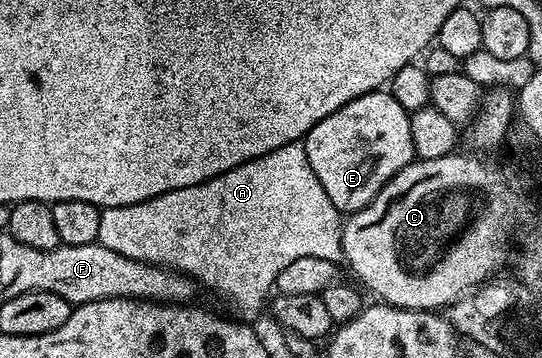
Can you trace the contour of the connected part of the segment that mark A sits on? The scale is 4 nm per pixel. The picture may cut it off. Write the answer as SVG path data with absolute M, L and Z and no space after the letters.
M298 142L279 146L279 150L243 162L235 166L235 170L227 170L207 182L183 186L183 190L171 190L131 206L102 208L97 243L107 246L107 250L115 250L115 254L123 254L123 258L135 258L157 268L180 272L200 287L202 284L218 292L246 316L242 316L246 321L253 322L261 312L265 295L267 300L279 274L283 274L283 269L291 266L295 258L342 259L342 223L343 214L335 202L327 198L323 182L315 178L315 170L311 170L311 162L307 162L304 143Z

